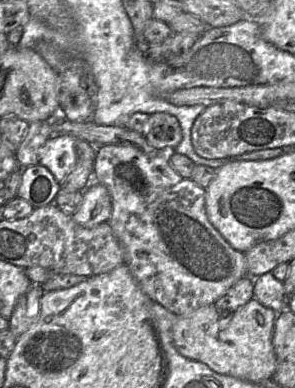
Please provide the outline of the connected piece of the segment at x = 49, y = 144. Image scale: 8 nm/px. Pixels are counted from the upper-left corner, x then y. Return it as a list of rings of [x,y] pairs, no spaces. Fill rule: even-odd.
[[[72,136],[49,138],[39,149],[39,164],[54,175],[61,187],[76,165],[76,140]]]

